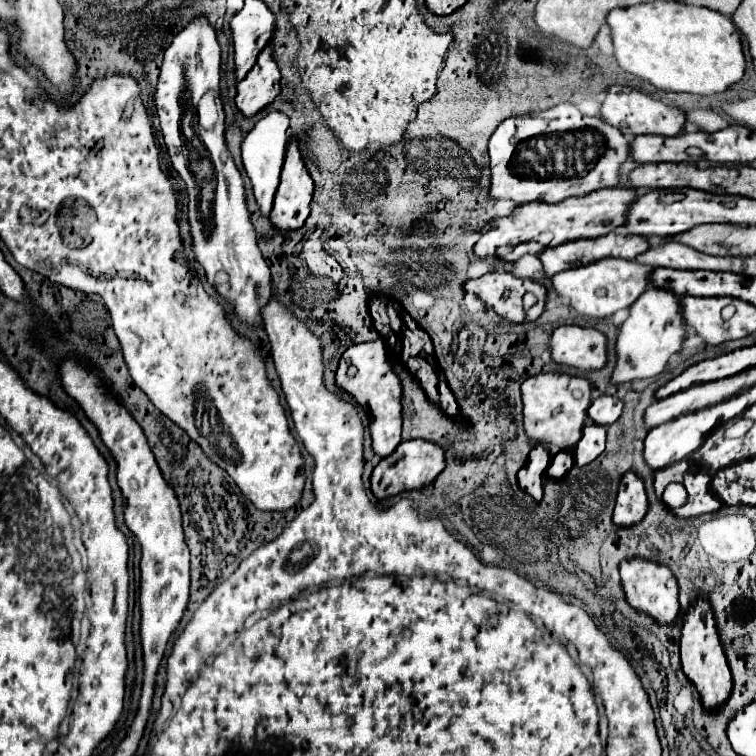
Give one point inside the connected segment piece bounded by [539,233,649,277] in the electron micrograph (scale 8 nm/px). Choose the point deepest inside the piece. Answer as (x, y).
(583, 251)

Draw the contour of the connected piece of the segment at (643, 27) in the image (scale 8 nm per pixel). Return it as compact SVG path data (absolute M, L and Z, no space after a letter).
M653 1L639 3L631 7L611 9L607 15L607 25L611 27L611 37L615 45L615 59L619 67L643 81L653 83L657 89L665 91L687 91L687 93L719 93L729 85L737 83L745 71L745 59L741 51L741 41L731 19L713 11L709 7L685 5L679 1Z

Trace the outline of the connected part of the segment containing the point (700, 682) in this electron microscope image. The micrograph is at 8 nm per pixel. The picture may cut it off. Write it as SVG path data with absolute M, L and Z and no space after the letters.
M697 601L685 615L683 615L683 631L681 631L681 665L687 679L695 685L701 695L701 703L705 711L717 711L723 707L727 697L731 697L733 679L727 665L727 657L719 643L715 619L707 601Z

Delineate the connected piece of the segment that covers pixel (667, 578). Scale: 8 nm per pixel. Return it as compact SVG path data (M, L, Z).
M627 559L621 563L619 569L621 569L621 583L627 595L627 603L633 609L649 615L659 625L675 625L681 619L683 609L679 603L679 585L673 573L669 571L669 567L643 559Z

